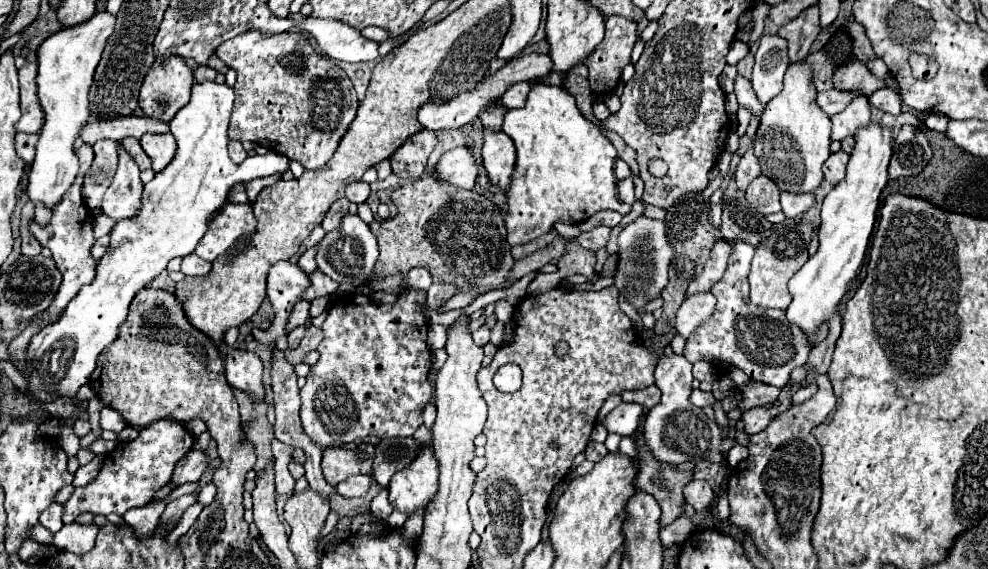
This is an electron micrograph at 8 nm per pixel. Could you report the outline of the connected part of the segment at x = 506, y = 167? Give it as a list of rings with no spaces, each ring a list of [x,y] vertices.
[[[484,130],[484,146],[482,146],[484,168],[488,178],[500,190],[508,190],[512,182],[512,174],[516,168],[516,148],[514,142],[504,132]]]

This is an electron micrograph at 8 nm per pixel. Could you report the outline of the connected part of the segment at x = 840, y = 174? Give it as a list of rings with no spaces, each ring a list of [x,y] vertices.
[[[840,150],[840,152],[834,152],[826,164],[824,164],[824,178],[830,182],[830,184],[838,184],[840,180],[844,180],[844,174],[846,174],[846,164],[848,164],[850,156]]]

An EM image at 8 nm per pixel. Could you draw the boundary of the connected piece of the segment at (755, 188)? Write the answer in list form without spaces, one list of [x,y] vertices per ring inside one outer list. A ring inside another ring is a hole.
[[[758,176],[746,190],[746,200],[752,208],[756,208],[760,214],[774,214],[780,212],[780,190],[778,186],[766,178]]]

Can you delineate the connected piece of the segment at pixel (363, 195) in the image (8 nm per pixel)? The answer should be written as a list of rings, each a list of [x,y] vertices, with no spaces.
[[[361,180],[356,181],[348,184],[348,188],[346,188],[346,198],[348,198],[350,202],[354,202],[354,204],[362,204],[362,202],[368,200],[370,192],[371,189],[368,188],[368,184],[364,184]]]

